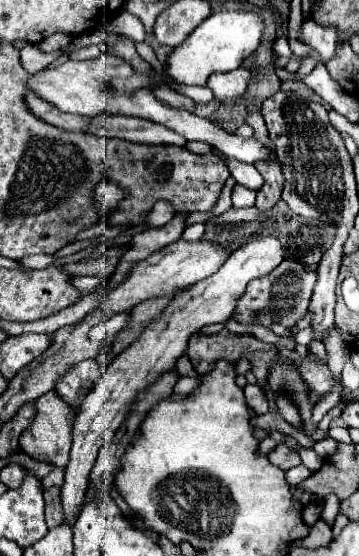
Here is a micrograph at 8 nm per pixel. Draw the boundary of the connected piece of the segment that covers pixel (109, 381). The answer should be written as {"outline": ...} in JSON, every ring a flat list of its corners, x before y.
{"outline":[[261,236,257,240,243,244,239,250,235,250,227,258,227,262,213,276,201,282,195,282,193,286,185,288,179,296,175,296,169,302,169,306,163,310,163,314,159,314,159,318,151,322,149,328,143,330,141,338,135,344,131,344,127,350,123,350,107,366,107,370,101,374,91,394,83,398,73,422,71,454,69,454,69,464,65,468,65,484,61,486,61,508,67,524,75,520,77,510,85,504,89,474,95,464,97,452,107,440,113,438,115,430,125,422,131,400,141,390,151,386,161,372,167,372,173,368,177,358,187,350,187,342,191,334,199,332,203,326,229,320,247,284,253,278,267,276,281,262,283,262,283,246,275,236]]}

